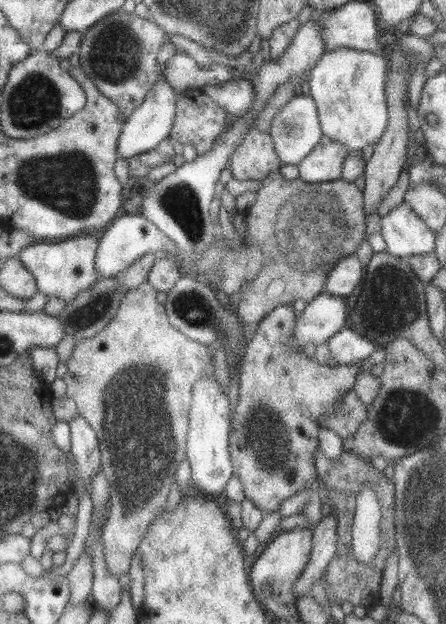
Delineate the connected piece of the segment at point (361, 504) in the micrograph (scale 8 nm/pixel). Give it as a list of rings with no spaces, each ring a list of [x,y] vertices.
[[[363,484],[363,487],[360,490],[357,490],[356,508],[351,532],[353,555],[357,558],[356,560],[362,562],[362,564],[372,562],[375,554],[378,552],[380,544],[380,521],[381,508],[376,491],[373,489],[373,486]]]

